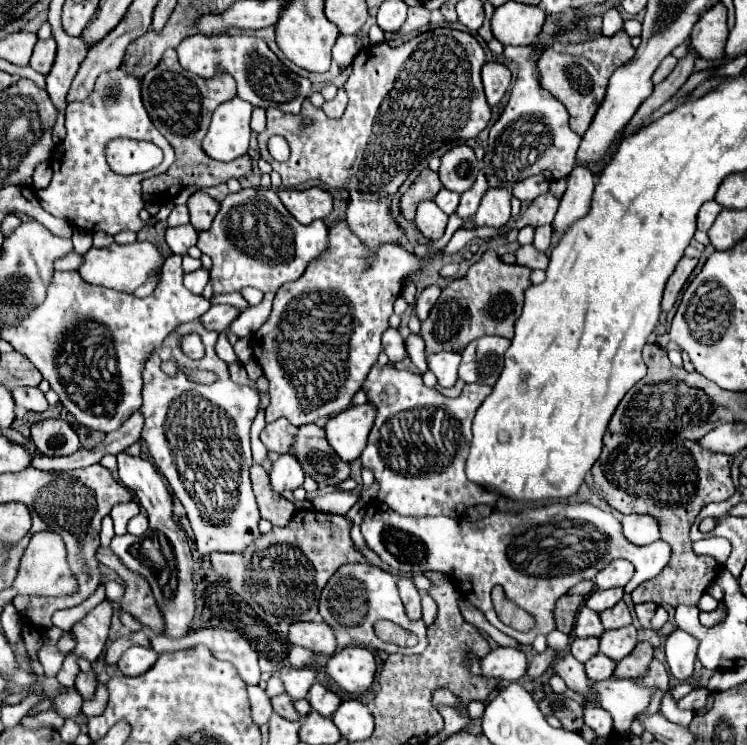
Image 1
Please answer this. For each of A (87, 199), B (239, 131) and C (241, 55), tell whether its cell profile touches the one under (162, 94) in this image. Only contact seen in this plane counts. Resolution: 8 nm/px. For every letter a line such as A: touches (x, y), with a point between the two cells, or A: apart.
A: touches (161, 134)
B: touches (207, 131)
C: touches (202, 76)

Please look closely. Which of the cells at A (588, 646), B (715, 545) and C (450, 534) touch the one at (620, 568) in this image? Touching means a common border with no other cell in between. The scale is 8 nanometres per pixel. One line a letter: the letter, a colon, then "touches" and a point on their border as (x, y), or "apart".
A: apart
B: apart
C: touches (615, 559)

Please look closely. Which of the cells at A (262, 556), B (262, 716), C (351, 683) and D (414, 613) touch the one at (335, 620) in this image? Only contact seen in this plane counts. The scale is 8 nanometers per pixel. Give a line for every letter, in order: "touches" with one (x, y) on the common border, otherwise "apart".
A: touches (329, 579)
B: apart
C: touches (365, 647)
D: touches (403, 603)

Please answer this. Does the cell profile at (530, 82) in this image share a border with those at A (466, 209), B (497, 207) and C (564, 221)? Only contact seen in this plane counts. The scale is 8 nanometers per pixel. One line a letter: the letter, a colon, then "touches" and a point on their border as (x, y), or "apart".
A: touches (486, 177)
B: touches (500, 186)
C: touches (571, 171)

